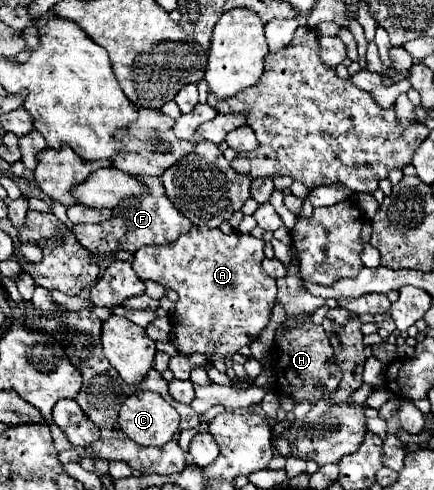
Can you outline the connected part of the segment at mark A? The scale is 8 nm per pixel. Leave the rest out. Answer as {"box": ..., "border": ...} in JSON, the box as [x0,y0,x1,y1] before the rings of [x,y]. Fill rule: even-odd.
{"box":[133,226,277,360],"border":[[[193,226],[187,234],[181,234],[175,242],[165,246],[143,246],[135,252],[133,270],[141,280],[153,280],[161,286],[167,286],[179,294],[177,310],[173,314],[173,330],[175,330],[175,346],[183,354],[201,352],[207,360],[225,360],[233,356],[239,348],[249,346],[259,332],[267,326],[271,310],[275,306],[277,286],[271,276],[261,268],[265,242],[253,238],[249,234],[223,234],[219,228],[197,228]]]}

